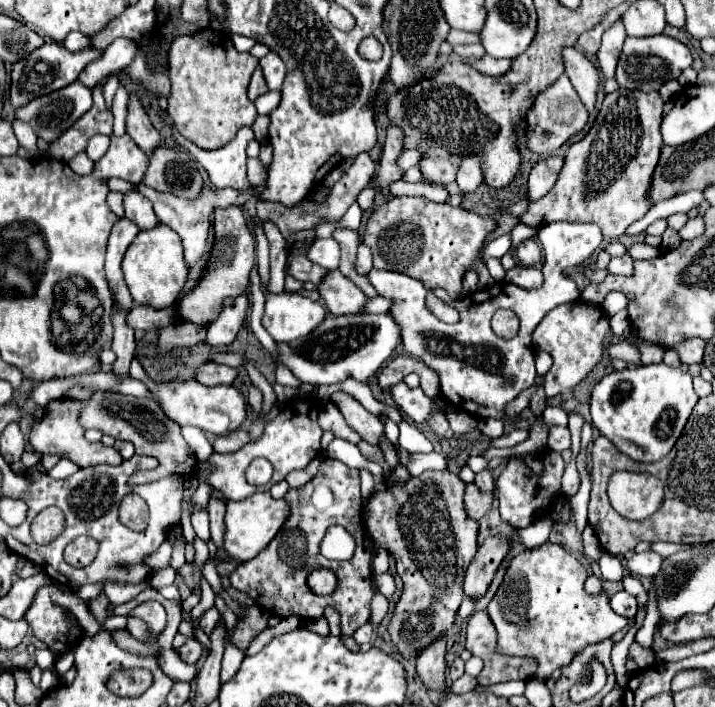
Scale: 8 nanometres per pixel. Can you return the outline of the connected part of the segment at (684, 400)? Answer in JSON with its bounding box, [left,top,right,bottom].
[591,362,697,462]

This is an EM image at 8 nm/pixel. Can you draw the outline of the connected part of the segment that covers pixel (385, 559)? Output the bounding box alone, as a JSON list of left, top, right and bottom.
[371,548,389,574]

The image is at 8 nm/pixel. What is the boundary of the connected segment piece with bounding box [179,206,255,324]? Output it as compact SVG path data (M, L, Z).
M227 206L215 210L215 246L211 258L207 262L207 270L199 282L199 286L185 294L179 302L179 320L209 324L223 310L223 300L229 296L245 294L249 286L249 274L255 264L255 238L247 226L247 220L239 206Z

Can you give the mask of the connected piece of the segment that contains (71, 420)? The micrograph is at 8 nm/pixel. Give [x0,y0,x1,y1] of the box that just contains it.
[29,396,123,468]

